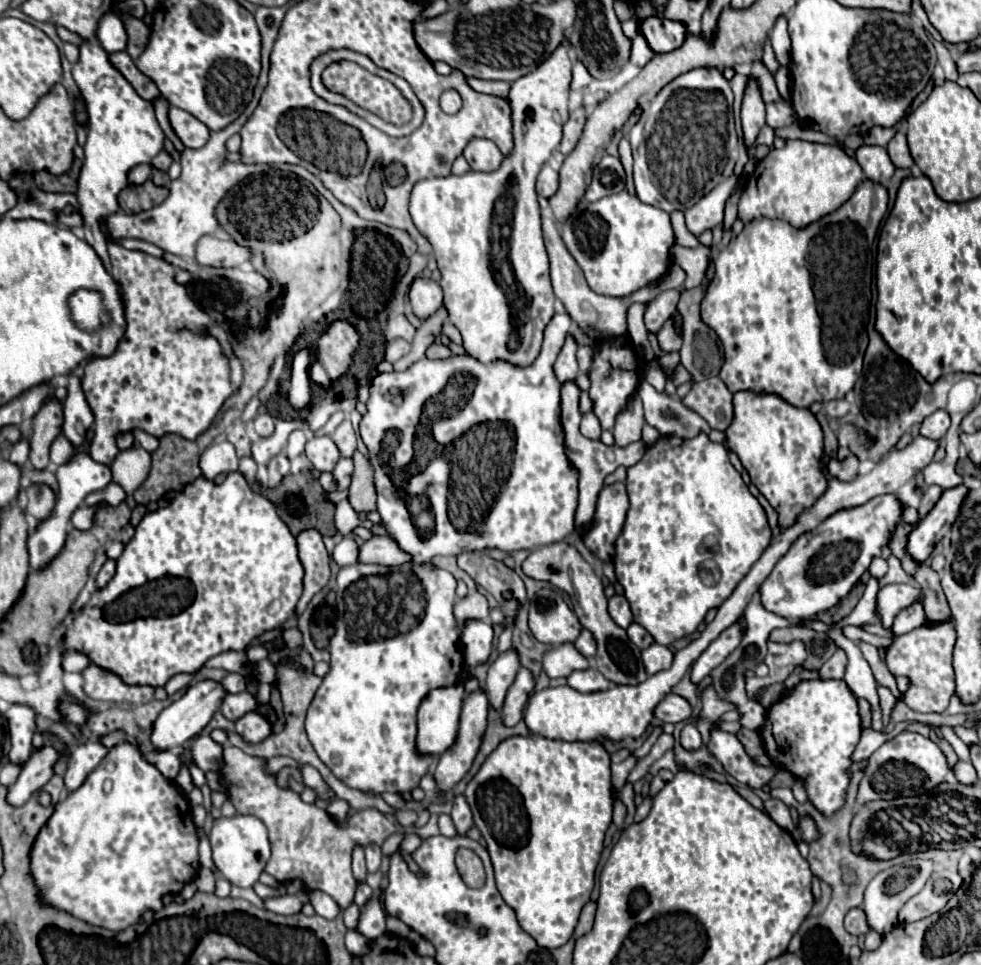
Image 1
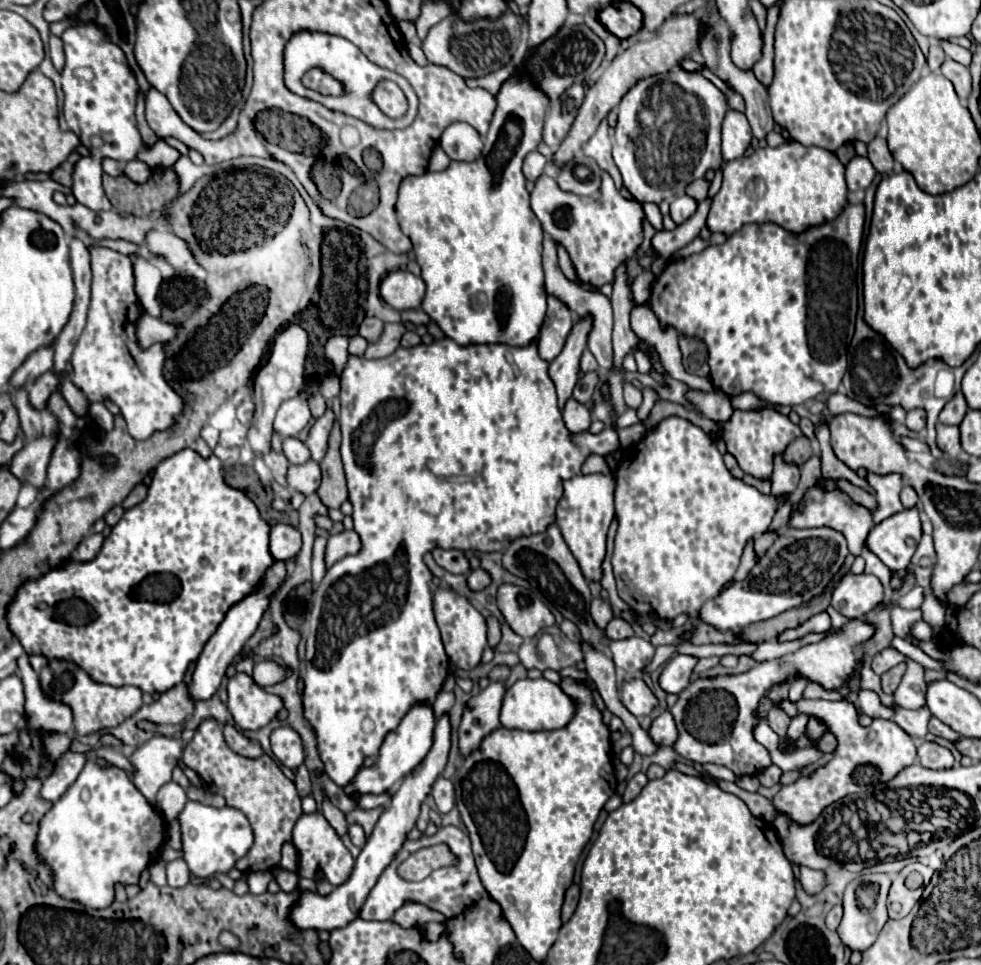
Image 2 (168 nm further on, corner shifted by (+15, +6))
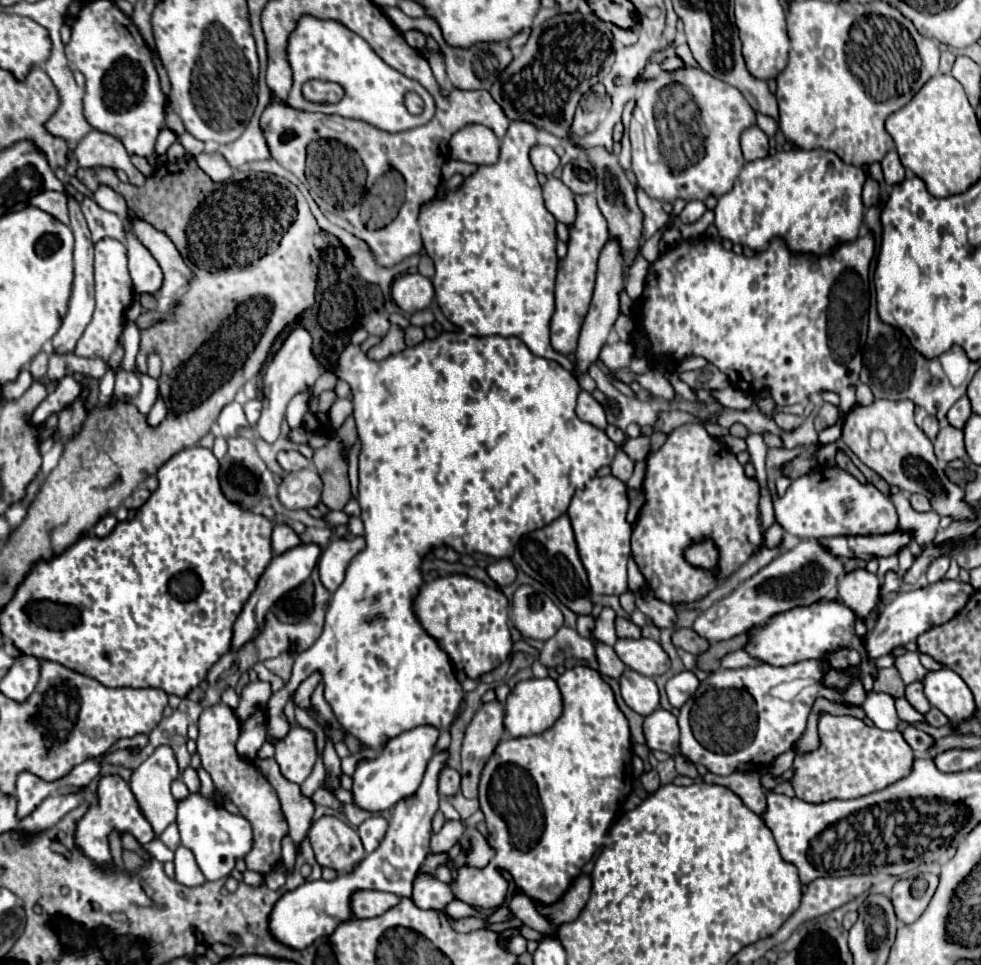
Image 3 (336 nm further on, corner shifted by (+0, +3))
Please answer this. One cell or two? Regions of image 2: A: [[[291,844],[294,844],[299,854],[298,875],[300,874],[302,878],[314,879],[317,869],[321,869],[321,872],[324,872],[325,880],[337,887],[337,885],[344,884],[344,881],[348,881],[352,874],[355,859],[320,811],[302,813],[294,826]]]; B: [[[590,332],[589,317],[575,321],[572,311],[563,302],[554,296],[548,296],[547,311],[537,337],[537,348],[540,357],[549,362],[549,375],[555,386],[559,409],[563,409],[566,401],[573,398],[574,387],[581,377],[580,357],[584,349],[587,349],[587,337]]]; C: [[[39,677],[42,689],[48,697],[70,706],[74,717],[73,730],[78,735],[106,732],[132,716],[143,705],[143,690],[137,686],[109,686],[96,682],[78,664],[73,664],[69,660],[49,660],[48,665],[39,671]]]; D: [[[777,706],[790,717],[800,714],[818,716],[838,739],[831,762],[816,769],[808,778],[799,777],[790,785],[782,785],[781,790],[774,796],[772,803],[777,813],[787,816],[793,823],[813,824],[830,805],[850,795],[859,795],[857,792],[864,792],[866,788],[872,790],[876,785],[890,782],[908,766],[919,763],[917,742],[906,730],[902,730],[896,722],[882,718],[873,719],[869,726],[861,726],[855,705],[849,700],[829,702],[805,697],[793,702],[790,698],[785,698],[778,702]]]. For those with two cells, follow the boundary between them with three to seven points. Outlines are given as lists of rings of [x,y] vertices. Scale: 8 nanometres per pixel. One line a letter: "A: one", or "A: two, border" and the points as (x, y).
A: one
B: two, border (575, 321), (564, 340), (563, 347), (551, 362)
C: one
D: one

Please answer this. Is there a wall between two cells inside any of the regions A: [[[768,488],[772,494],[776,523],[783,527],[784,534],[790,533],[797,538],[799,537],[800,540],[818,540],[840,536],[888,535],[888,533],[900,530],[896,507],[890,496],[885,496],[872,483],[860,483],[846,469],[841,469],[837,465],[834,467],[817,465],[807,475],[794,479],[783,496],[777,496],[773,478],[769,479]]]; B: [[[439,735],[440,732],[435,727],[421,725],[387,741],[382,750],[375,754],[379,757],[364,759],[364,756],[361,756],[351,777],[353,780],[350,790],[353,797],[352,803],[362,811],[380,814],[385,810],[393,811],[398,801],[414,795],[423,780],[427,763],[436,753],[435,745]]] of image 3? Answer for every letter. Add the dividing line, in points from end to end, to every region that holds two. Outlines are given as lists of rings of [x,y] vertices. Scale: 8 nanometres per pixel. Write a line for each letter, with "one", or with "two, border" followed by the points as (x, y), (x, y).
A: one
B: one

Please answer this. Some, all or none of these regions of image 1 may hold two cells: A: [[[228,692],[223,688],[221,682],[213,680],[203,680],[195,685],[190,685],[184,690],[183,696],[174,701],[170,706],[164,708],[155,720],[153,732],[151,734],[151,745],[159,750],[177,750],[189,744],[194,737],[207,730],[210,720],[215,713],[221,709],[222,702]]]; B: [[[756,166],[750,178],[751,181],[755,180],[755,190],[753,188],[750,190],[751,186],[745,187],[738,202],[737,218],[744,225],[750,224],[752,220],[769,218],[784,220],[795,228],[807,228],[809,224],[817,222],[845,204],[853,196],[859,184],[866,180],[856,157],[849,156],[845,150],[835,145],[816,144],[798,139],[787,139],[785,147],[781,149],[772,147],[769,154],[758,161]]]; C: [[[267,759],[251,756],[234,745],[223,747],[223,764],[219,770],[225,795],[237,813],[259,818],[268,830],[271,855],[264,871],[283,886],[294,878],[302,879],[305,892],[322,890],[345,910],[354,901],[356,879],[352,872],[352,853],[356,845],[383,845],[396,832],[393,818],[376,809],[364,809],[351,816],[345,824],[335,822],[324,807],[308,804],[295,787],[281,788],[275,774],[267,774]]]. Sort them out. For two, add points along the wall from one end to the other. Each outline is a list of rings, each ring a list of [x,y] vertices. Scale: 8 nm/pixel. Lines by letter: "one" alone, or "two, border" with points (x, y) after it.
A: one
B: one
C: one

